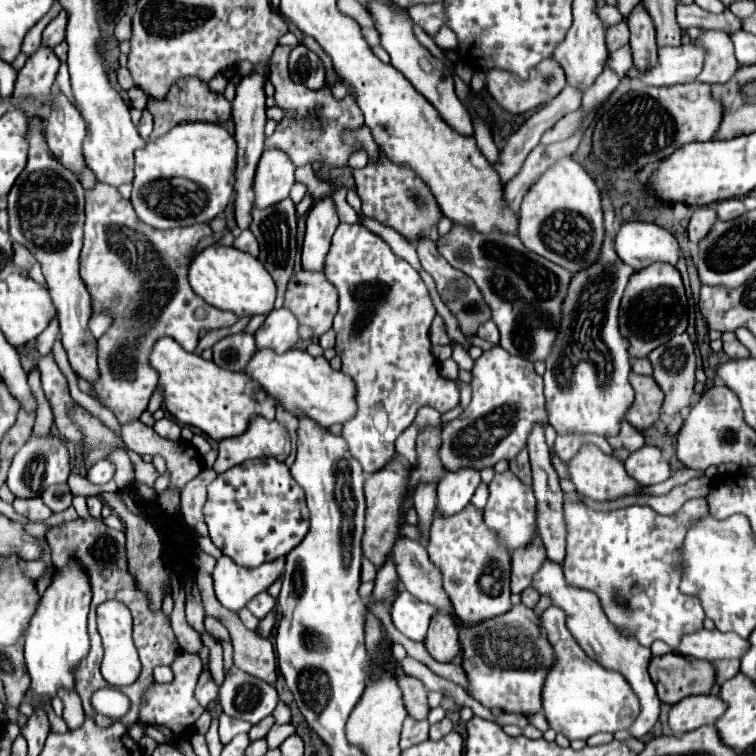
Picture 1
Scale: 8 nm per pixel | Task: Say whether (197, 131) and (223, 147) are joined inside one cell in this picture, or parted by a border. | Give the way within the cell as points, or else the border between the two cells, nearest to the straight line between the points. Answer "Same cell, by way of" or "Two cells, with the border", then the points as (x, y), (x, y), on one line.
Same cell, by way of (210, 136)

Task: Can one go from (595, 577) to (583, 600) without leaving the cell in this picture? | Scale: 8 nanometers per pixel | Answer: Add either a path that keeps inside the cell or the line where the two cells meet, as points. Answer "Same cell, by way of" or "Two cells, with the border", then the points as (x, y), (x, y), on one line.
Two cells, with the border (562, 565), (566, 582), (569, 582), (572, 586), (589, 590), (598, 596), (599, 607), (602, 607), (606, 618), (614, 624), (621, 635), (625, 636)

